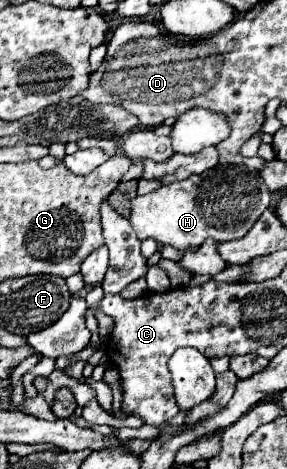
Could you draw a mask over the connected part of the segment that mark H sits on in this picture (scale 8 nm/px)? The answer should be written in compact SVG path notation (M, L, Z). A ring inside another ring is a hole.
M217 164L199 176L161 184L145 196L135 196L131 200L129 222L139 240L153 238L157 244L171 244L177 250L185 250L201 246L207 238L227 242L245 236L269 204L271 194L257 170L243 164Z

